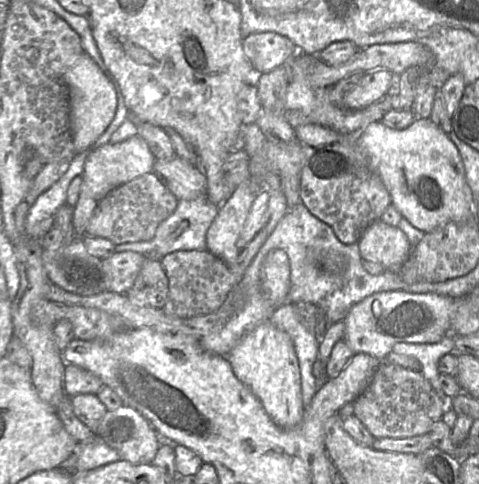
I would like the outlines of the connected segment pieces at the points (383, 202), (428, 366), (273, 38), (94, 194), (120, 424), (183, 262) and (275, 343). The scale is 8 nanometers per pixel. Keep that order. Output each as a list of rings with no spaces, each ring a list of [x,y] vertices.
[[[316,124],[294,128],[304,151],[300,198],[308,211],[328,224],[344,244],[358,242],[365,229],[391,204],[391,196],[380,176],[373,170],[357,140]]]
[[[446,336],[433,343],[396,343],[392,352],[416,358],[420,362],[420,373],[429,381],[436,393],[444,400],[446,407],[449,399],[444,394],[439,384],[438,362],[447,353],[453,353],[455,337]]]
[[[275,32],[253,33],[243,39],[243,50],[256,73],[280,66],[298,49],[287,37]]]
[[[138,134],[123,142],[106,143],[91,150],[85,159],[79,198],[72,208],[72,225],[76,235],[85,235],[88,222],[101,199],[114,188],[143,174],[153,172],[155,160],[147,143]]]
[[[125,404],[114,411],[107,411],[93,434],[117,451],[121,459],[134,465],[151,463],[159,448],[157,433],[149,421]]]
[[[207,249],[166,254],[161,258],[161,265],[168,278],[168,297],[161,309],[169,317],[187,319],[212,313],[223,304],[237,283],[229,266]]]
[[[268,321],[261,322],[226,355],[237,378],[255,395],[281,428],[297,426],[304,413],[299,365],[293,343],[286,332]]]

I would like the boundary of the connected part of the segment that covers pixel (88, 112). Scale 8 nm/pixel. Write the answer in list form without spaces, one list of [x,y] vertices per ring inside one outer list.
[[[86,53],[67,69],[64,81],[69,94],[74,148],[76,153],[80,153],[90,148],[113,120],[117,106],[116,92],[111,80]]]

